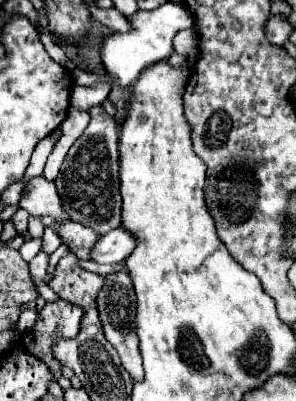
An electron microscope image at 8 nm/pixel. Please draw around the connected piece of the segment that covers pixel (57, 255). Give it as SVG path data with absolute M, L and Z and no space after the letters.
M61 245L61 247L59 247L59 249L55 251L55 253L51 253L51 255L49 255L49 267L47 275L45 277L46 284L48 284L49 281L51 280L54 268L57 265L57 261L59 261L59 259L61 259L61 257L65 255L65 251L67 251L67 245Z

